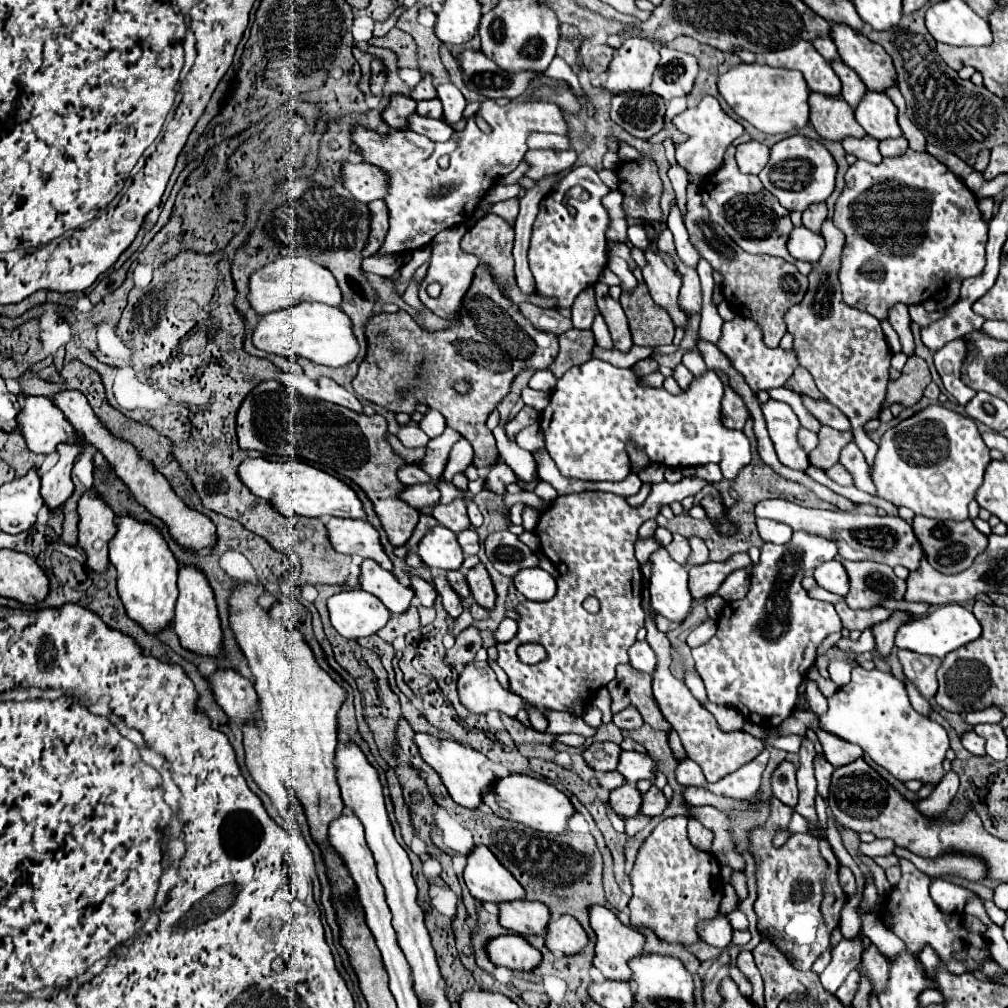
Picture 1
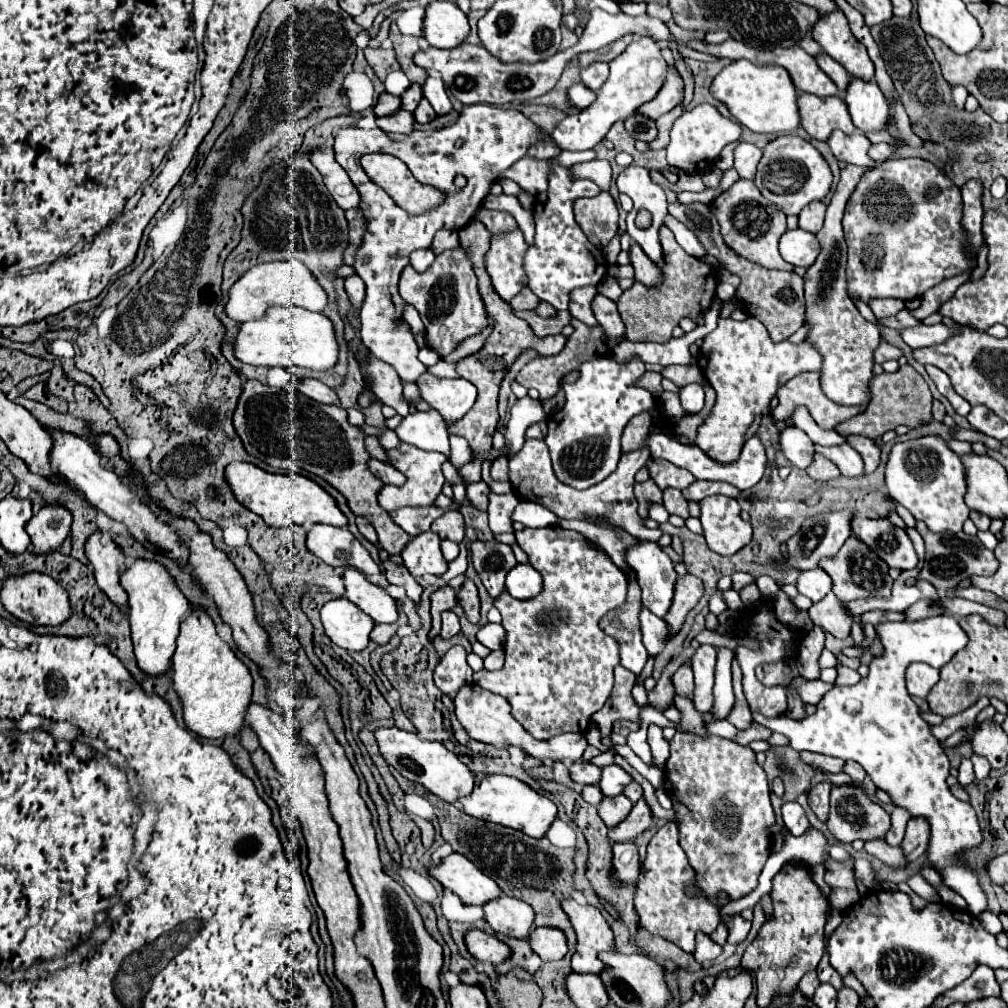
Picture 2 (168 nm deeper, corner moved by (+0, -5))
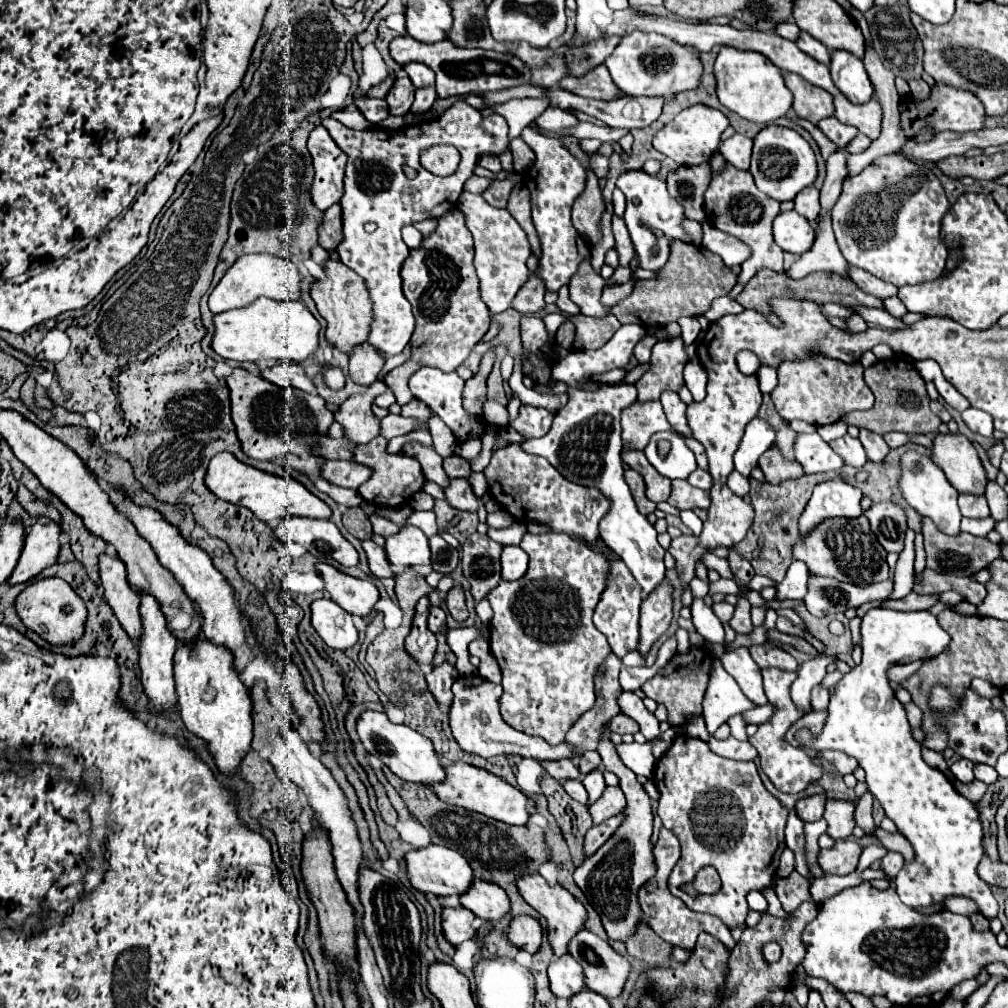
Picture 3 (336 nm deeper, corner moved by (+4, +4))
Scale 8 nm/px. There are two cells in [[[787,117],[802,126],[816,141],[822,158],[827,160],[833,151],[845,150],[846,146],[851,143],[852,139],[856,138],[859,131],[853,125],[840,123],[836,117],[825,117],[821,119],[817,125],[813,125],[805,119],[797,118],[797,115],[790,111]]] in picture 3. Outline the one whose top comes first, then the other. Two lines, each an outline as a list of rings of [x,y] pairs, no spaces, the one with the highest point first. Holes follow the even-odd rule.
[[[792,111],[787,114],[787,117],[798,123],[798,125],[802,126],[806,131],[808,131],[808,133],[810,133],[810,135],[812,135],[811,137],[814,138],[814,141],[816,141],[816,144],[820,147],[823,159],[827,160],[827,157],[829,157],[833,151],[837,151],[836,145],[834,145],[834,143],[832,143],[824,133],[822,133],[817,125],[813,125],[813,123],[805,121],[805,119],[797,118],[797,115],[792,113]]]
[[[825,117],[817,124],[817,127],[836,145],[837,150],[845,150],[846,146],[856,138],[859,131],[853,125],[840,123],[836,117]]]

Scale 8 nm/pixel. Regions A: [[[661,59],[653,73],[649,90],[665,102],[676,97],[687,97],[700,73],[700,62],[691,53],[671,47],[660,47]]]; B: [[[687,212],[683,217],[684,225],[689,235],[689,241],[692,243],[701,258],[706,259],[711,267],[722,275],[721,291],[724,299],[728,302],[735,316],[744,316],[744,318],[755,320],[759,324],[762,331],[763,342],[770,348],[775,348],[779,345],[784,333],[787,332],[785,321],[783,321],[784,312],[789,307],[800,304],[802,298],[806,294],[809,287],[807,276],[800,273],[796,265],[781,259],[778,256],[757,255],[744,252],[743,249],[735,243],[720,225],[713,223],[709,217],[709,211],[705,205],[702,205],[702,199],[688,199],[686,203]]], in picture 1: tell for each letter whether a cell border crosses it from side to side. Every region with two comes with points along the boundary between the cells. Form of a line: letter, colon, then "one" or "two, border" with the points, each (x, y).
A: one
B: one

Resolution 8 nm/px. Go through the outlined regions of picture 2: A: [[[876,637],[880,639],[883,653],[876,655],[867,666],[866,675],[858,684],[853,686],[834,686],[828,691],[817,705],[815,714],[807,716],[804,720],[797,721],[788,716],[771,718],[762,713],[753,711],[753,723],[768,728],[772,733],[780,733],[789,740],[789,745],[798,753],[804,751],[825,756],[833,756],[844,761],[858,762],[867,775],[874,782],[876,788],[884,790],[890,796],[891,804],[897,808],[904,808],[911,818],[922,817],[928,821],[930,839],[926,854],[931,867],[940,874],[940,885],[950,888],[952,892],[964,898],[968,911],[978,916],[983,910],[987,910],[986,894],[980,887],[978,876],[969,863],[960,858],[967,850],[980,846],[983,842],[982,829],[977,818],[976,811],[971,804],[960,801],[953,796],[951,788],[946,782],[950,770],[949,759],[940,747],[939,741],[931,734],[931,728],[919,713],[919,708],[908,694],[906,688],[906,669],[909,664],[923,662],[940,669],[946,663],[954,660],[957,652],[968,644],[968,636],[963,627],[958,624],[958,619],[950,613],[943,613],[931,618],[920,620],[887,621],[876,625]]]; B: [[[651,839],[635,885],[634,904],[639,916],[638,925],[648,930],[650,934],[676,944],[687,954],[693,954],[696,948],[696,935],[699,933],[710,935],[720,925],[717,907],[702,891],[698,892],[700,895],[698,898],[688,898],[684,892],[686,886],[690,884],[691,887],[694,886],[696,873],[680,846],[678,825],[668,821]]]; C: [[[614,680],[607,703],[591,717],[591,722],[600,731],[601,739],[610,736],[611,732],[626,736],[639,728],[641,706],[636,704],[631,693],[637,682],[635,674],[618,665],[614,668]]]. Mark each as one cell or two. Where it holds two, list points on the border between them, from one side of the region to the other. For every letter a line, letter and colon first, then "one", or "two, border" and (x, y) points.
A: one
B: one
C: two, border (637, 721), (617, 720), (612, 725), (612, 731)

